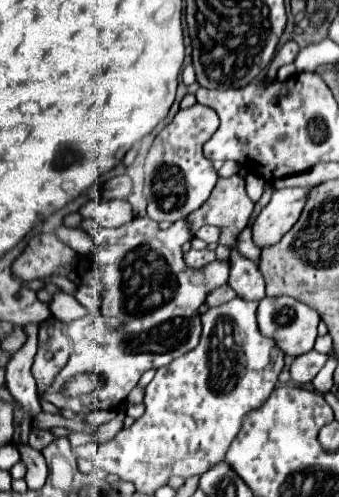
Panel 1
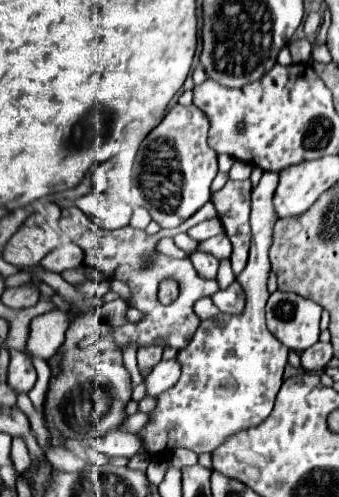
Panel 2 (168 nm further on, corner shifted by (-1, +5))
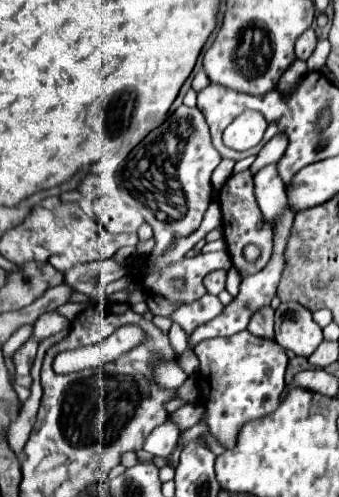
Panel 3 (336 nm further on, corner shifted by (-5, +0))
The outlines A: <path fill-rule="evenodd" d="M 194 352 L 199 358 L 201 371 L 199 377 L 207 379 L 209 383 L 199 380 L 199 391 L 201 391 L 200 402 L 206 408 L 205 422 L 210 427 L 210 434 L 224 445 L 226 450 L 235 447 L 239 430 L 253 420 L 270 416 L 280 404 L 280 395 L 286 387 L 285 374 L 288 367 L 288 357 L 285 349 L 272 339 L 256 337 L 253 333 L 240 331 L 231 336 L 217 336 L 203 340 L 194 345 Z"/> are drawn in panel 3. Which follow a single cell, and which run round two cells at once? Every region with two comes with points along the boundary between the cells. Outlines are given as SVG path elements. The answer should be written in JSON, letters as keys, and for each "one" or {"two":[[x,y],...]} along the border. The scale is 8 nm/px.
{"A":"one"}

